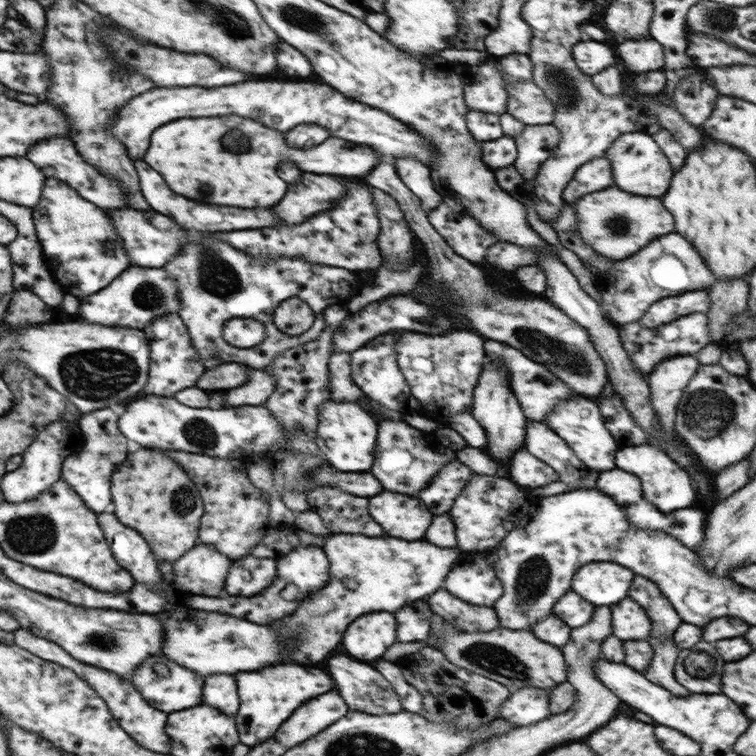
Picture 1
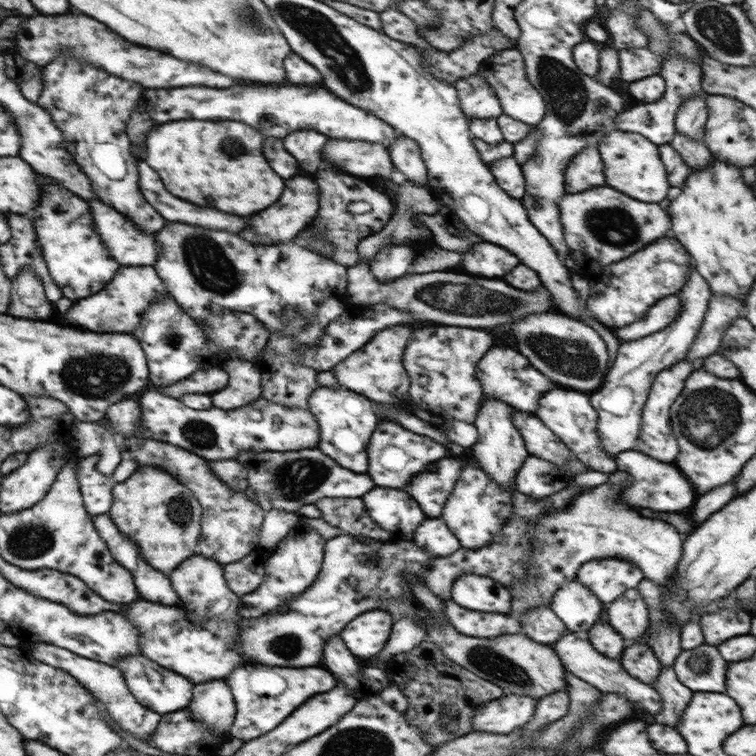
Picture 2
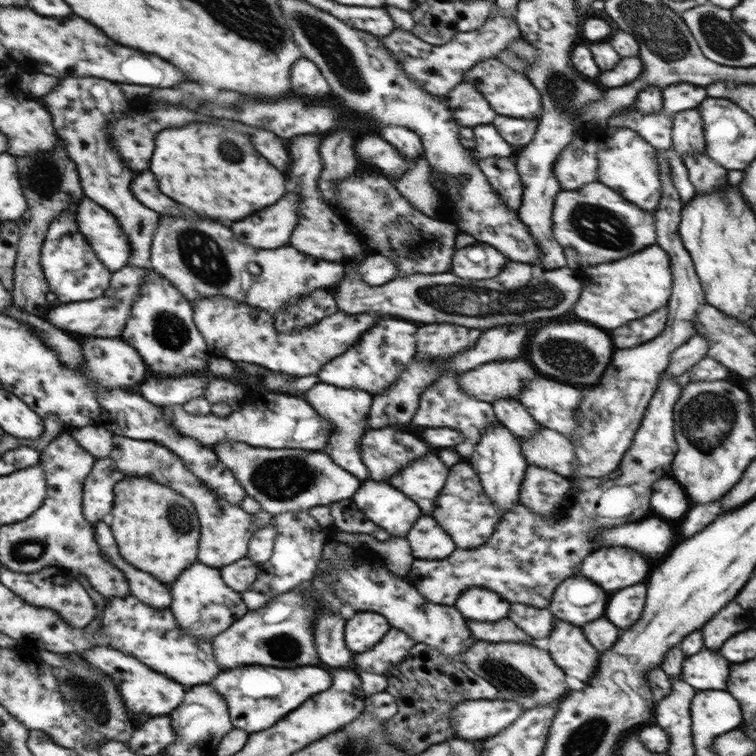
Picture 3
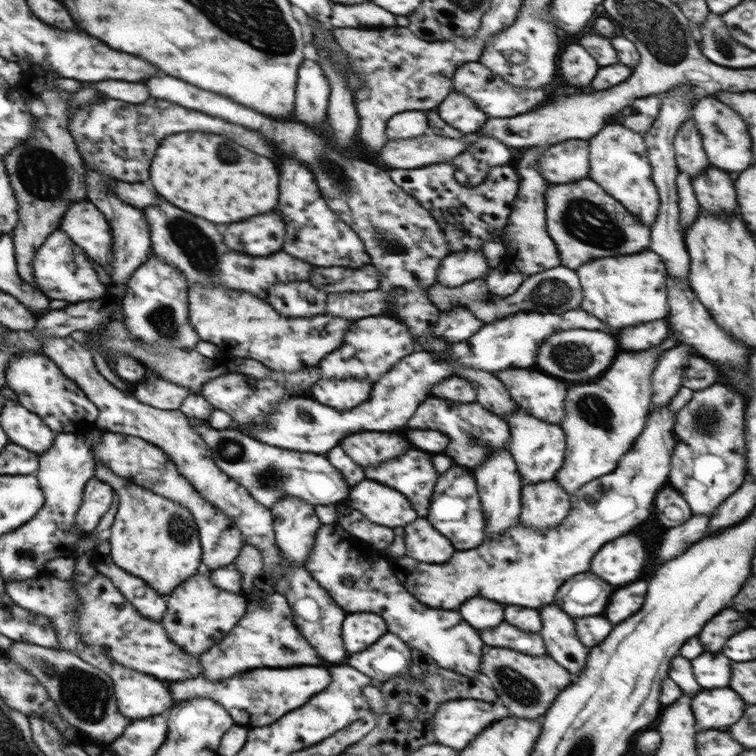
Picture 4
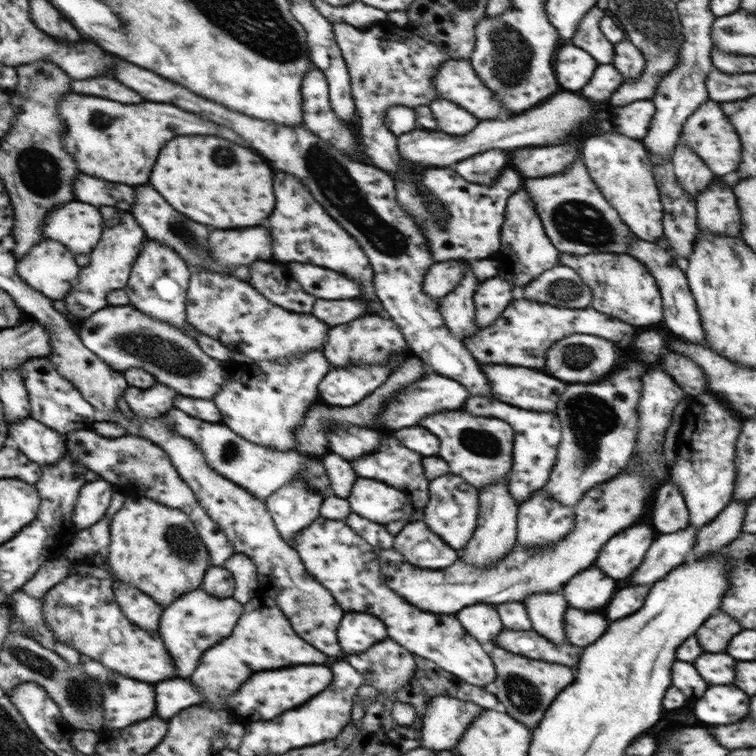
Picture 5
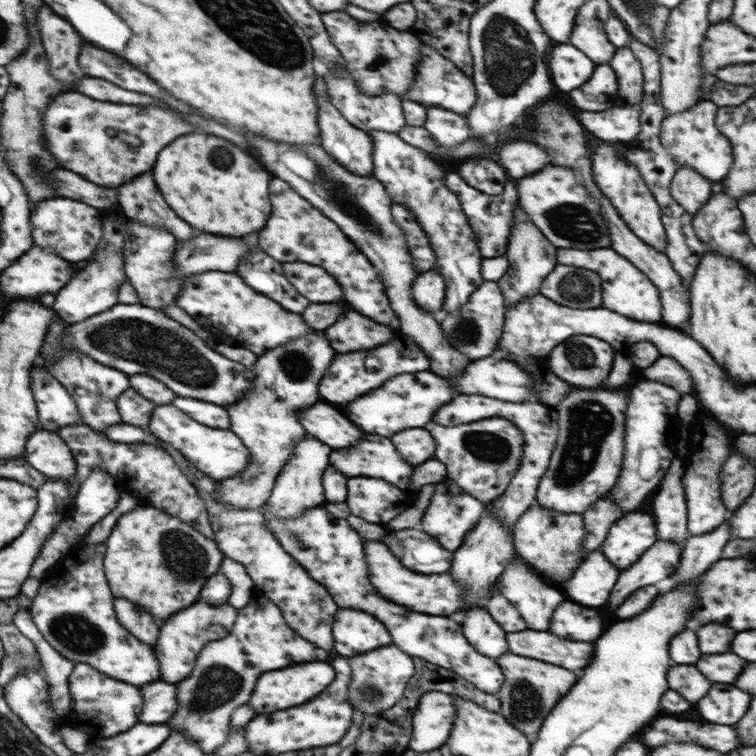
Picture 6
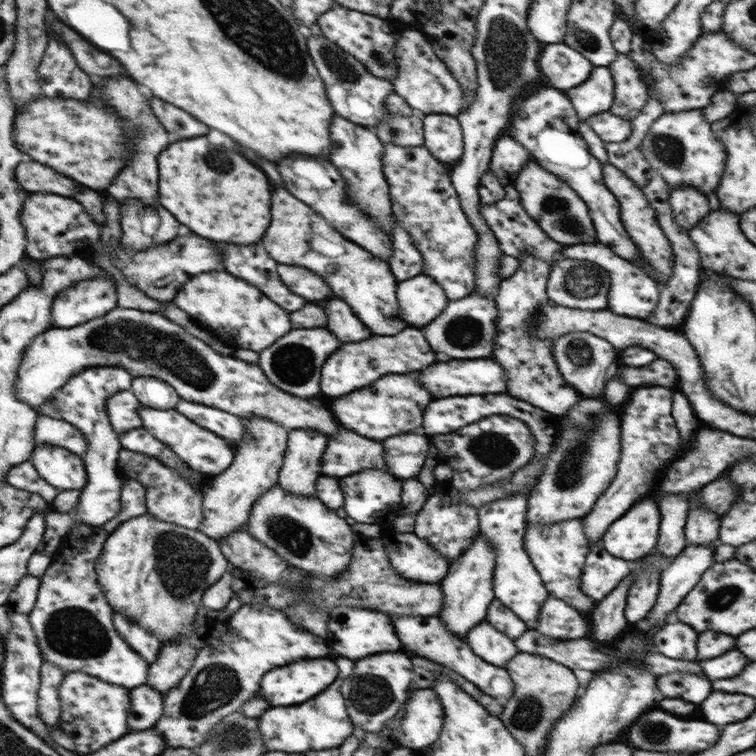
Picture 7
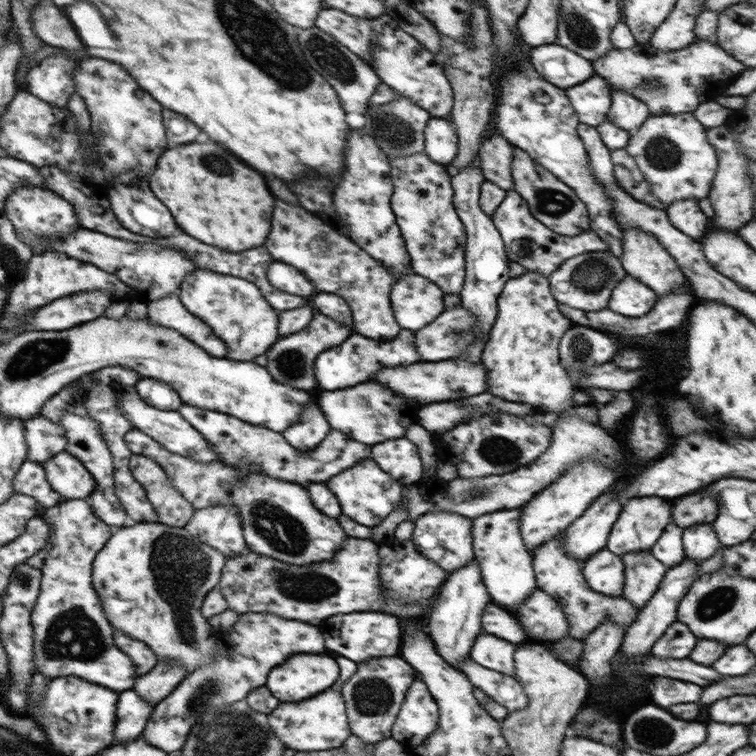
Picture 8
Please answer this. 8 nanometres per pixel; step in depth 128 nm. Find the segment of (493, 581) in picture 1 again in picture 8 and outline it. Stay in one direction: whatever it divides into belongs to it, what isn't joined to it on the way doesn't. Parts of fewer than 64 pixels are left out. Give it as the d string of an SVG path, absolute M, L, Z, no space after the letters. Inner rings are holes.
M482 632L474 641L469 657L487 669L513 675L515 662L512 656L516 648L515 644L510 644L502 637Z

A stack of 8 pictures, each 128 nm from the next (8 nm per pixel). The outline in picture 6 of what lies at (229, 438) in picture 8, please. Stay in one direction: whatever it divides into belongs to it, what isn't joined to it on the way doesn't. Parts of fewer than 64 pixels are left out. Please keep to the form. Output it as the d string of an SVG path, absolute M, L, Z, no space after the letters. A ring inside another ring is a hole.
M180 396L174 397L172 404L192 416L200 424L212 428L230 428L230 418L228 418L228 412L223 406L190 397L180 398ZM366 434L362 438L362 444L358 448L350 450L336 450L330 453L330 460L334 467L338 468L346 476L368 476L368 478L382 478L386 482L392 482L398 488L412 488L412 472L414 468L402 460L400 452L394 448L390 438L382 438L378 434Z

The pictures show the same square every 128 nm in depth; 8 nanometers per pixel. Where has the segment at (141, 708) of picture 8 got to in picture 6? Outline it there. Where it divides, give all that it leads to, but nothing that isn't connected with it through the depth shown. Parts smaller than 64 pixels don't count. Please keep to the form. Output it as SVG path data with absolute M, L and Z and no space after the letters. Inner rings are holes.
M154 681L140 686L144 709L140 716L142 724L165 724L179 710L177 683Z

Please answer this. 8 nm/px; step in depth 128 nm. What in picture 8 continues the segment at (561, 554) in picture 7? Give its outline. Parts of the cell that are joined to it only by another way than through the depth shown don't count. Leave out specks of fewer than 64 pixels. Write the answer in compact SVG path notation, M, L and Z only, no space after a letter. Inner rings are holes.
M564 534L556 535L551 541L546 541L534 549L533 569L536 575L536 586L558 600L566 619L570 622L568 634L575 639L584 640L590 631L594 631L604 619L612 619L616 623L628 628L636 615L638 608L634 608L630 600L622 596L604 596L594 592L584 578L582 562L576 557L566 555L564 551Z

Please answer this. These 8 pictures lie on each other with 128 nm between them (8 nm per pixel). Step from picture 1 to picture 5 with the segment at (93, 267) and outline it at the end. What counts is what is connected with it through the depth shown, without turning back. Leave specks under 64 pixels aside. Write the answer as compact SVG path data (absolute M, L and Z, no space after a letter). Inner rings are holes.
M46 238L32 248L24 259L16 263L16 271L23 282L52 300L64 299L64 296L79 282L80 270L81 267L76 263L75 255L65 244Z

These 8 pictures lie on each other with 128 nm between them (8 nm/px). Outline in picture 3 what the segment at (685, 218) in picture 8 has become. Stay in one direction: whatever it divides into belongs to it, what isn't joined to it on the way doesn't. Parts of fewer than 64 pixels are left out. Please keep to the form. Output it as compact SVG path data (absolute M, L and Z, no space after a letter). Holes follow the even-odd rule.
M698 108L677 112L672 124L672 149L680 153L705 152L702 115Z

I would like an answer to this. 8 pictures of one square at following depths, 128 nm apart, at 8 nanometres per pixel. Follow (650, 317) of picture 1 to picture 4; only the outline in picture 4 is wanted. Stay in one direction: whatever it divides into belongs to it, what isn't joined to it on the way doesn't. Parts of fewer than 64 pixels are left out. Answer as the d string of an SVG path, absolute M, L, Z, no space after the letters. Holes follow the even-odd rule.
M667 319L640 323L634 328L622 328L618 334L618 342L622 350L646 350L668 337L670 333Z

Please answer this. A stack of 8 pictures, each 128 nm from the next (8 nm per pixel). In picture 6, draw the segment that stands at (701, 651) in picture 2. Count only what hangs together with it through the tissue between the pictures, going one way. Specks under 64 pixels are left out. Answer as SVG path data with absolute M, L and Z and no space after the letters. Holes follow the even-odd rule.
M732 652L726 654L702 654L700 660L694 664L710 682L732 684L738 674L744 670L744 660L734 656Z

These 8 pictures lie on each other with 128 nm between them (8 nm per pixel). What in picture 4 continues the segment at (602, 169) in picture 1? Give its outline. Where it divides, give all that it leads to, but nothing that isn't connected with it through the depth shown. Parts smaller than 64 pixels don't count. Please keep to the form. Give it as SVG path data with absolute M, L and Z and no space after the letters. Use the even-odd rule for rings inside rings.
M568 139L546 148L536 167L551 183L570 184L589 177L588 158L588 140Z

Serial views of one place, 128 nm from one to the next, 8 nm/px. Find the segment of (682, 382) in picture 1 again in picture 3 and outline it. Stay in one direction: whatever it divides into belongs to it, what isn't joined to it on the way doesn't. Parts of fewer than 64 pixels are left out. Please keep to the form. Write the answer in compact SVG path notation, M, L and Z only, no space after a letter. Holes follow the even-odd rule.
M661 377L634 435L634 442L618 466L618 478L572 479L570 490L550 518L532 513L518 501L503 514L494 534L482 546L457 548L446 560L414 560L410 582L434 604L452 606L462 590L476 584L498 592L511 604L549 608L555 588L564 579L580 573L582 561L596 550L598 531L602 527L614 527L650 516L652 484L662 474L670 474L672 461L678 452L673 408L682 389L676 377Z

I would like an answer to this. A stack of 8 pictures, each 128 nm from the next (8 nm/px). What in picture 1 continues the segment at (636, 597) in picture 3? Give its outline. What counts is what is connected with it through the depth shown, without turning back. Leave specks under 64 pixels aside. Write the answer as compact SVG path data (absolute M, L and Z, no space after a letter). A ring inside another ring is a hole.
M628 596L612 606L611 624L614 628L612 634L620 640L648 639L652 632L646 611Z

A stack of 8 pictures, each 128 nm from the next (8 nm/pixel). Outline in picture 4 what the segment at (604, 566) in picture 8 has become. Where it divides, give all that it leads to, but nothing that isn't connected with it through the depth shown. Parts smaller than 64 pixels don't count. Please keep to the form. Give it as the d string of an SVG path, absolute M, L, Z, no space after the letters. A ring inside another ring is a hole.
M588 570L564 582L556 591L554 603L573 619L604 615L615 589Z

